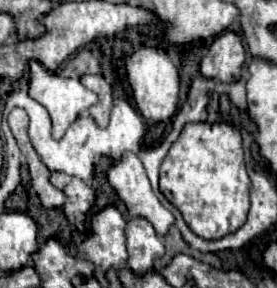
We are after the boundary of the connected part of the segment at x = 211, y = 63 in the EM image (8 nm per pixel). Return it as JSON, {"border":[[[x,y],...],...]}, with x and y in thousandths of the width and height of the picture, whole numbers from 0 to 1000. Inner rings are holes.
{"border":[[[809,111],[794,118],[751,188],[722,215],[722,250],[744,271],[780,271],[794,285],[859,285],[874,222],[881,222],[881,160],[859,118]]]}

